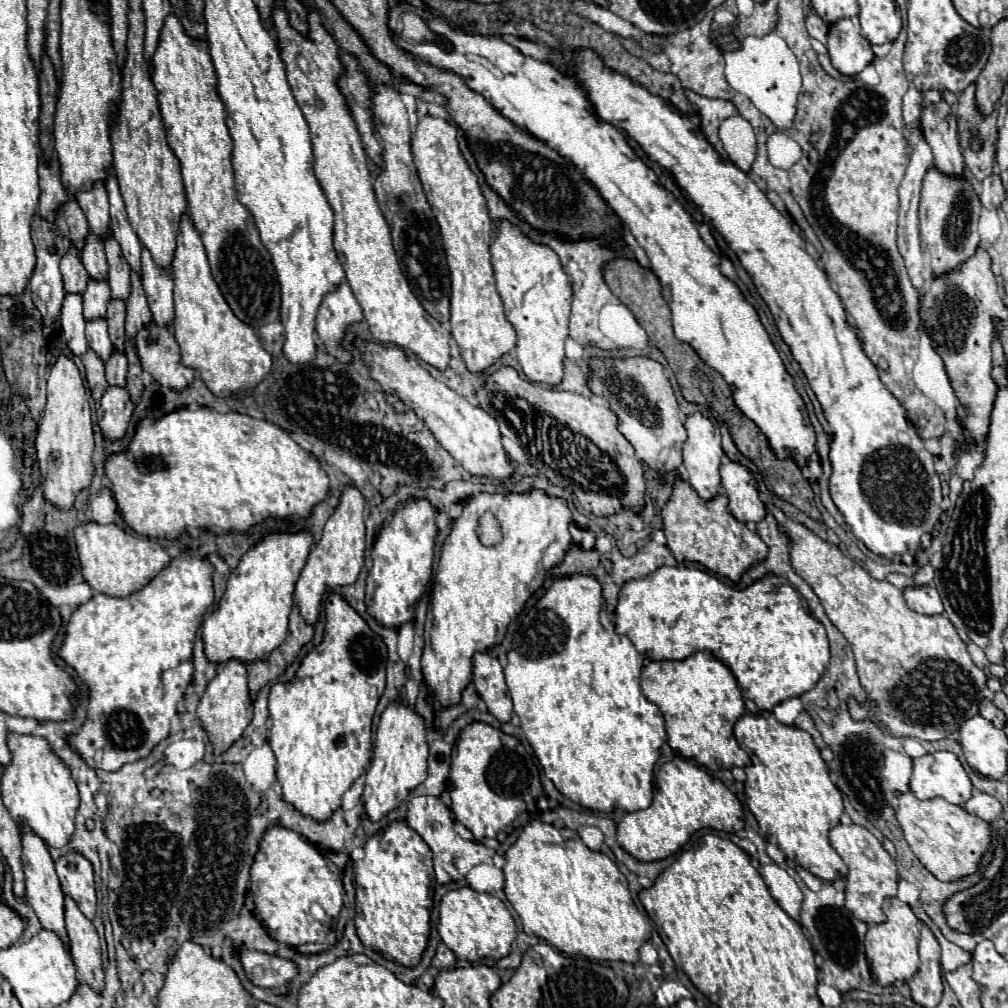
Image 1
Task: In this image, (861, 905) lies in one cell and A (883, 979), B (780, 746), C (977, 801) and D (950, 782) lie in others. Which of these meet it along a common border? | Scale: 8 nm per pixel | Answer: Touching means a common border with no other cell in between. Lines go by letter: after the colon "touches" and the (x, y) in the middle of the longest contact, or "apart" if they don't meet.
A: touches (883, 912)
B: touches (837, 852)
C: apart
D: apart

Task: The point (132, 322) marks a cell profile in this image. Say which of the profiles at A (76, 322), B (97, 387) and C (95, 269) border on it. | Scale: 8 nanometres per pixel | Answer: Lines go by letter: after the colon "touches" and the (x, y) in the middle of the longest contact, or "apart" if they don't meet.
A: apart
B: apart
C: apart

